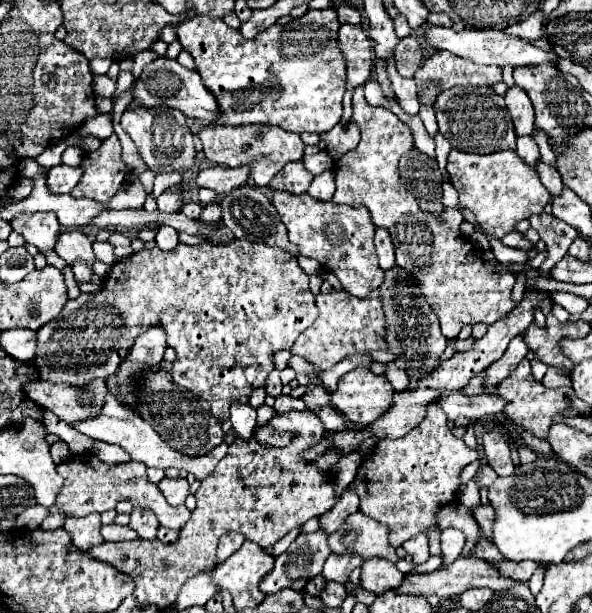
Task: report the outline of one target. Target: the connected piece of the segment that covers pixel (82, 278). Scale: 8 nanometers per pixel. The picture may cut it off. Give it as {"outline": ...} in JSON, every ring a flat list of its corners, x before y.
{"outline":[[78,260,76,264,72,264,72,268,74,268,76,282,90,282,92,270,88,270,88,264,84,264,84,260]]}

